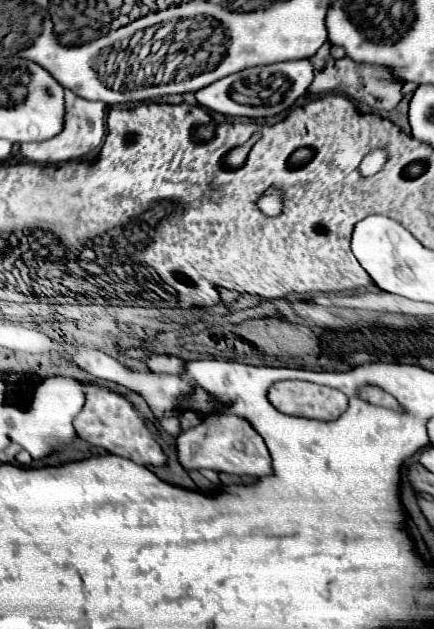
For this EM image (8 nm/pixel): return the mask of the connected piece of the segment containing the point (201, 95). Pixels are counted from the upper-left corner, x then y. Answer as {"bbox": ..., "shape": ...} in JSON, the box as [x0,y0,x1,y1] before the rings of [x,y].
{"bbox":[195,60,313,118],"shape":[[[293,60],[293,62],[277,62],[269,66],[245,68],[243,72],[235,72],[217,80],[195,94],[197,102],[209,110],[215,110],[225,116],[245,116],[245,118],[267,118],[275,116],[287,108],[291,108],[299,96],[303,96],[313,80],[311,60]]]}

